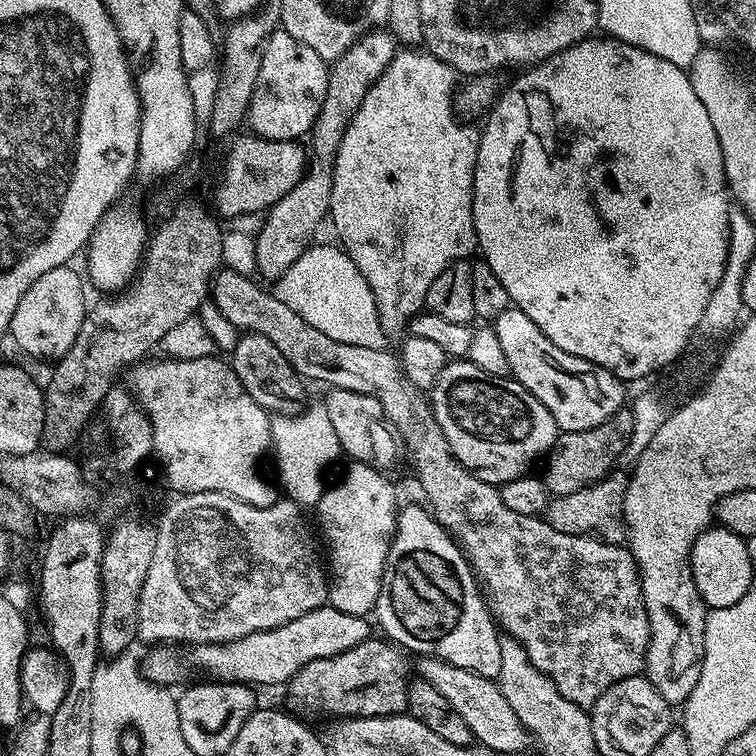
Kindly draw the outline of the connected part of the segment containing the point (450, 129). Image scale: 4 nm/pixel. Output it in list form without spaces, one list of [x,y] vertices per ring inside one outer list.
[[[427,50],[397,51],[390,66],[386,66],[386,70],[376,79],[366,96],[362,98],[362,104],[358,106],[352,121],[344,127],[344,136],[340,140],[336,151],[336,160],[332,164],[330,224],[332,220],[337,234],[340,235],[341,241],[339,240],[339,243],[354,262],[354,266],[358,266],[362,278],[366,278],[366,282],[374,294],[380,325],[385,337],[388,338],[403,337],[412,317],[425,311],[426,290],[430,290],[434,278],[438,278],[438,274],[442,274],[442,270],[446,270],[446,266],[451,264],[453,260],[468,260],[471,257],[471,252],[475,253],[478,248],[474,218],[472,217],[472,183],[476,169],[476,155],[480,145],[480,132],[477,129],[472,129],[468,125],[471,123],[465,122],[458,115],[454,103],[457,91],[458,74],[446,62],[442,62]]]

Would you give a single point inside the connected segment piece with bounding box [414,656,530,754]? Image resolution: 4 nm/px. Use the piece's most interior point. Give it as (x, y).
(479, 701)

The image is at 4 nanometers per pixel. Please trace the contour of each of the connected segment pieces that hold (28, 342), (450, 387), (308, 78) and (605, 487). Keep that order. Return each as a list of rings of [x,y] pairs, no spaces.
[[[72,266],[55,268],[42,274],[42,278],[38,278],[38,282],[34,282],[34,286],[30,286],[26,294],[22,294],[8,331],[10,340],[26,355],[55,362],[66,354],[66,350],[70,350],[70,346],[74,346],[74,338],[78,338],[78,330],[82,326],[86,311],[85,281],[82,276],[81,280]]]
[[[467,358],[449,359],[430,390],[430,403],[456,461],[487,484],[499,486],[525,475],[532,460],[539,461],[558,435],[550,410],[526,386],[508,376],[486,374]]]
[[[277,30],[270,34],[266,42],[266,54],[262,54],[262,70],[258,70],[258,82],[252,91],[246,124],[255,135],[264,140],[300,140],[312,131],[318,118],[318,110],[322,106],[322,98],[326,98],[328,85],[329,61],[323,60],[306,42],[298,42],[298,38],[290,38],[290,34]]]
[[[613,471],[603,480],[594,482],[582,490],[574,490],[574,494],[552,496],[548,501],[548,507],[542,513],[542,519],[554,526],[554,530],[562,530],[562,534],[593,535],[608,544],[623,545],[628,538],[628,527],[624,521],[627,485],[628,476],[623,471]]]

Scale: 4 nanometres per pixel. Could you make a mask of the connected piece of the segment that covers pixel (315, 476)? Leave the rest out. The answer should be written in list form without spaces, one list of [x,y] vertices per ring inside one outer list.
[[[316,402],[308,409],[297,411],[295,414],[280,414],[272,420],[272,443],[271,451],[276,451],[276,472],[280,475],[278,479],[279,487],[287,499],[293,500],[301,506],[315,506],[320,500],[321,494],[326,487],[324,481],[324,471],[327,470],[328,464],[336,460],[336,456],[341,455],[338,434],[334,434],[334,426],[330,422],[330,414],[326,414],[323,403]]]

